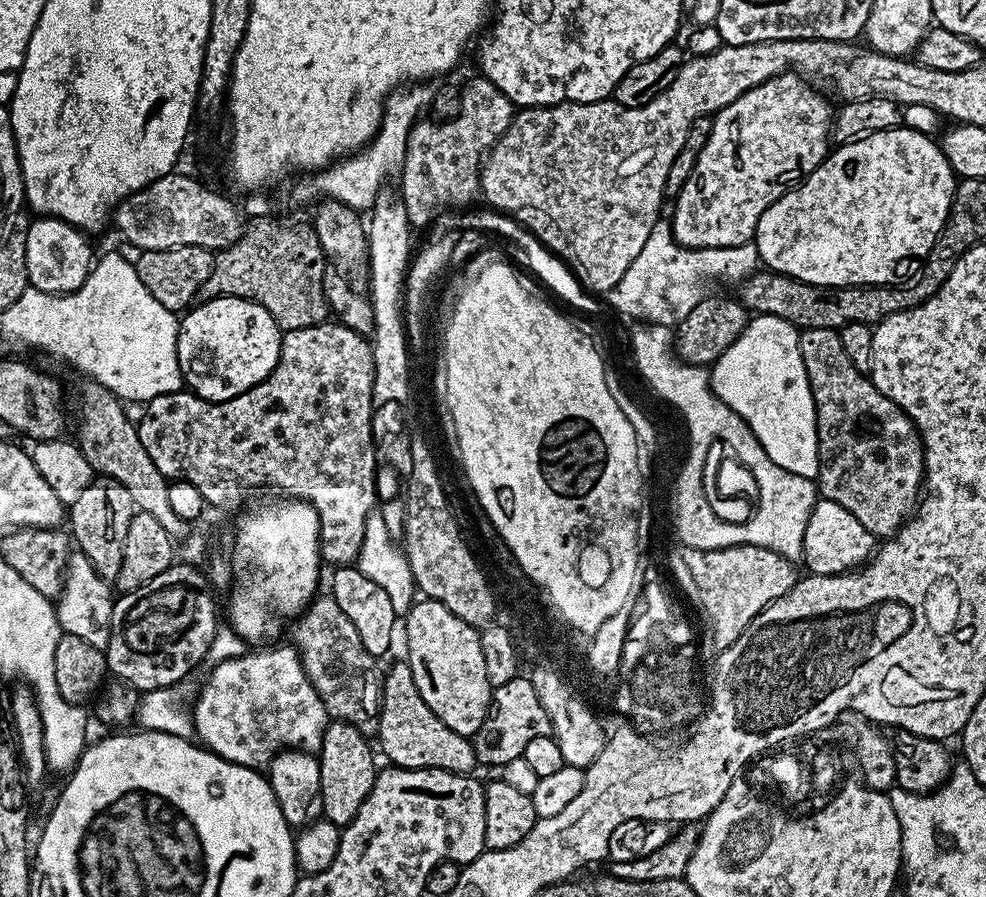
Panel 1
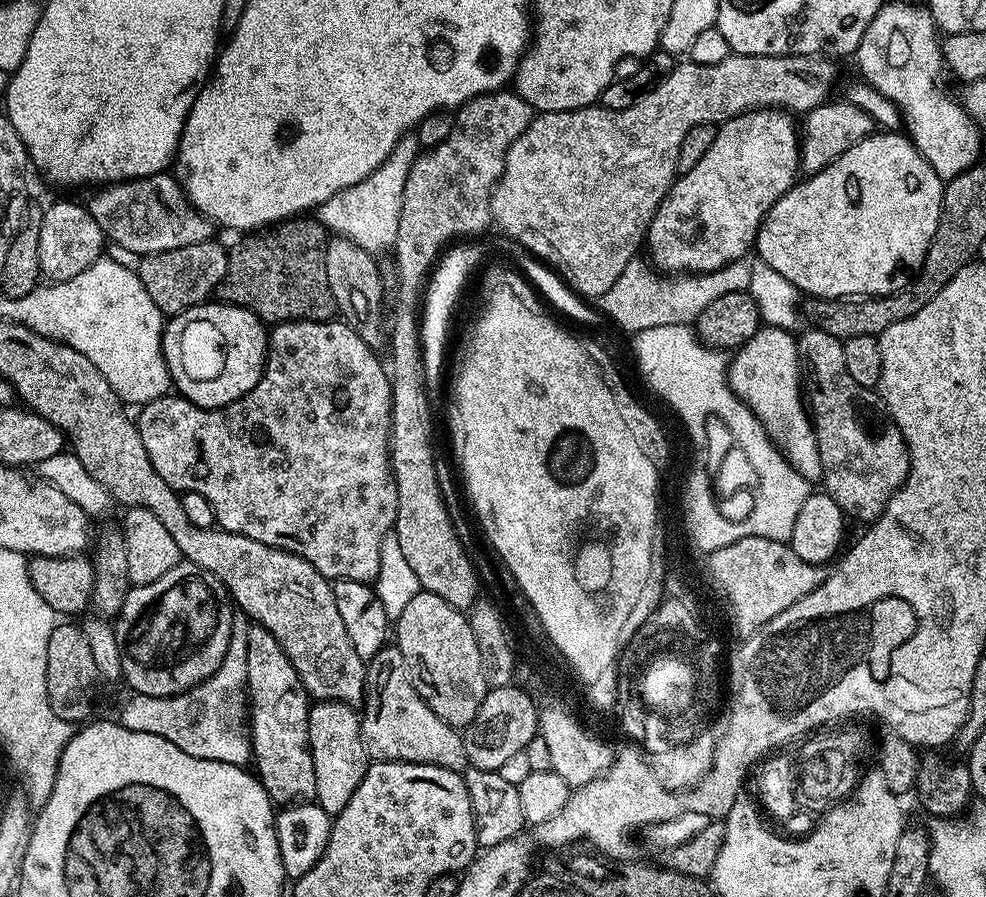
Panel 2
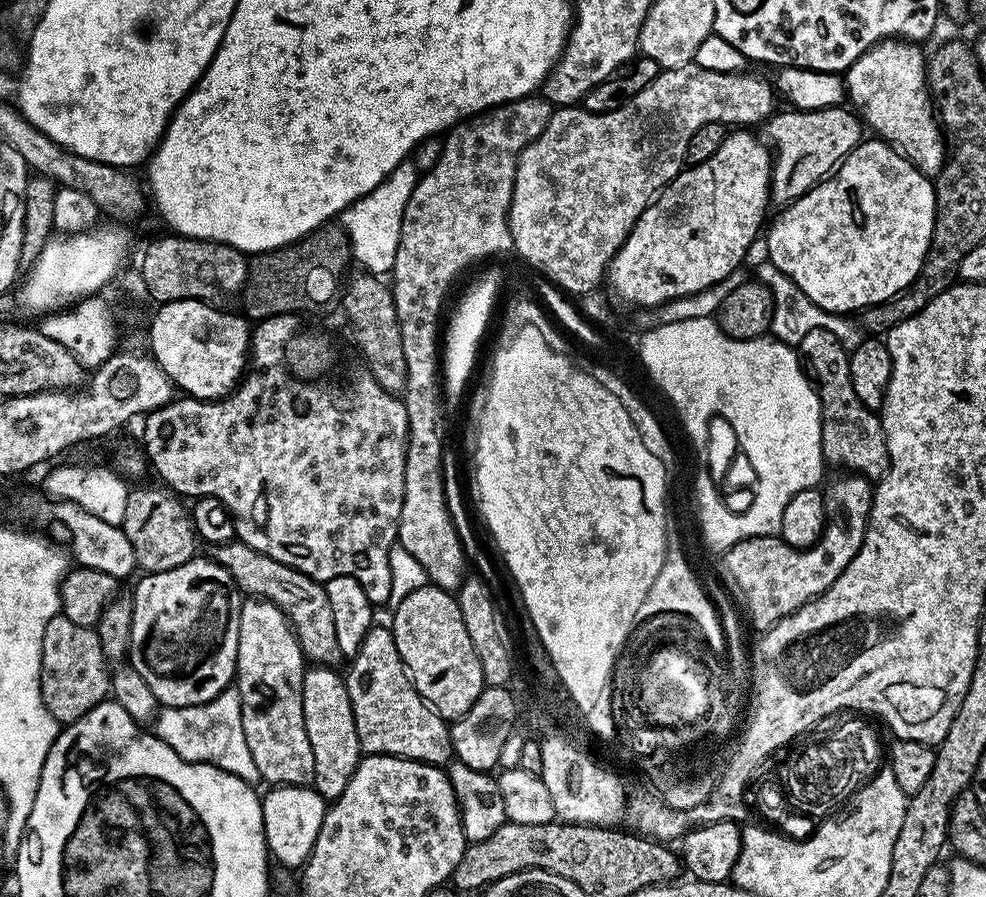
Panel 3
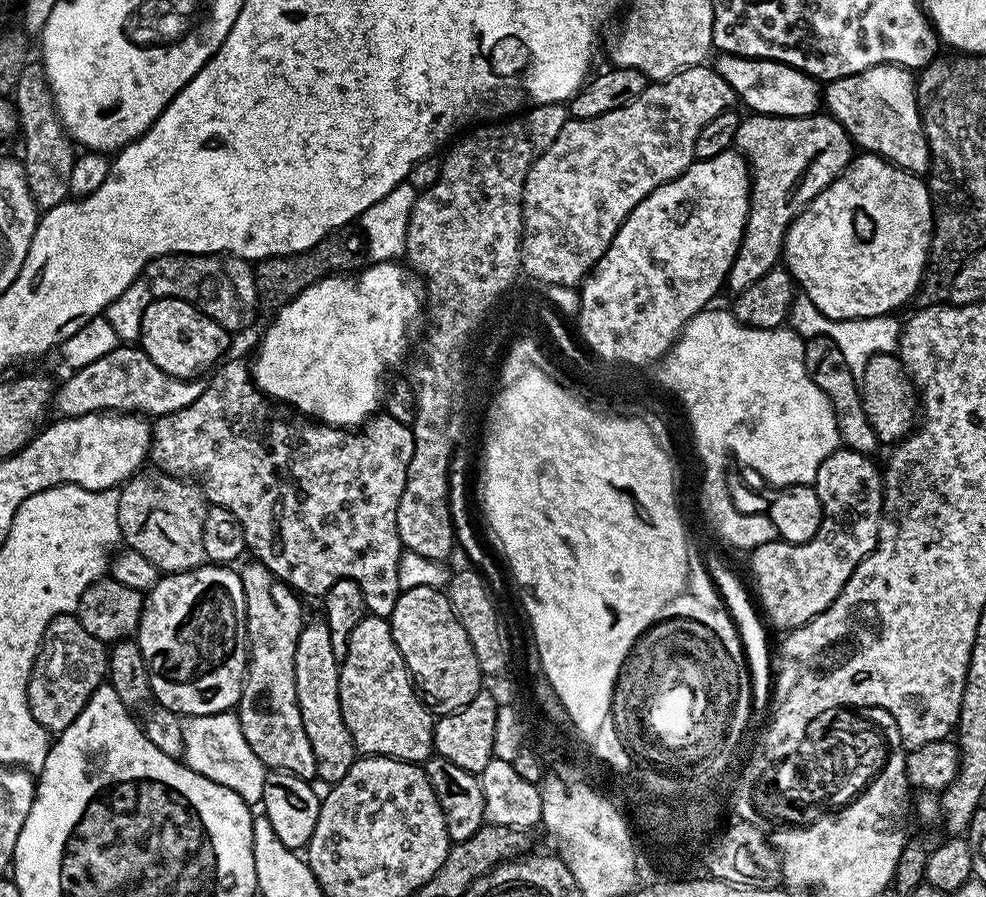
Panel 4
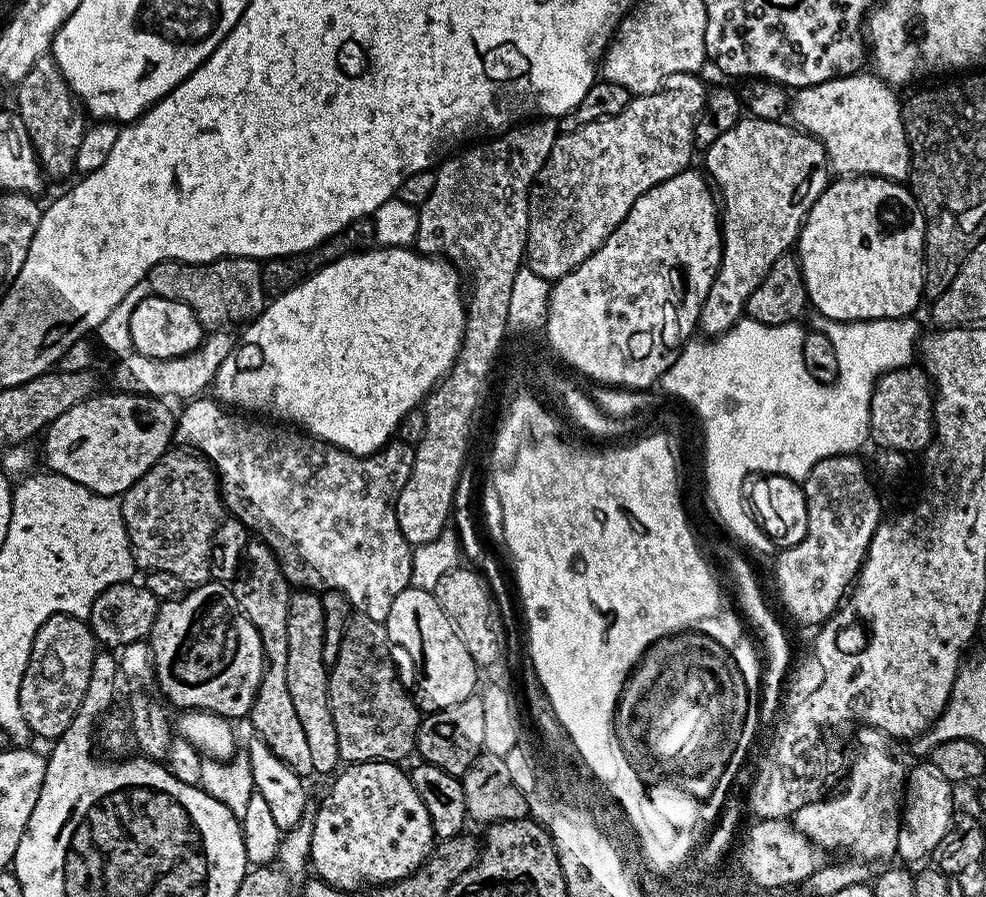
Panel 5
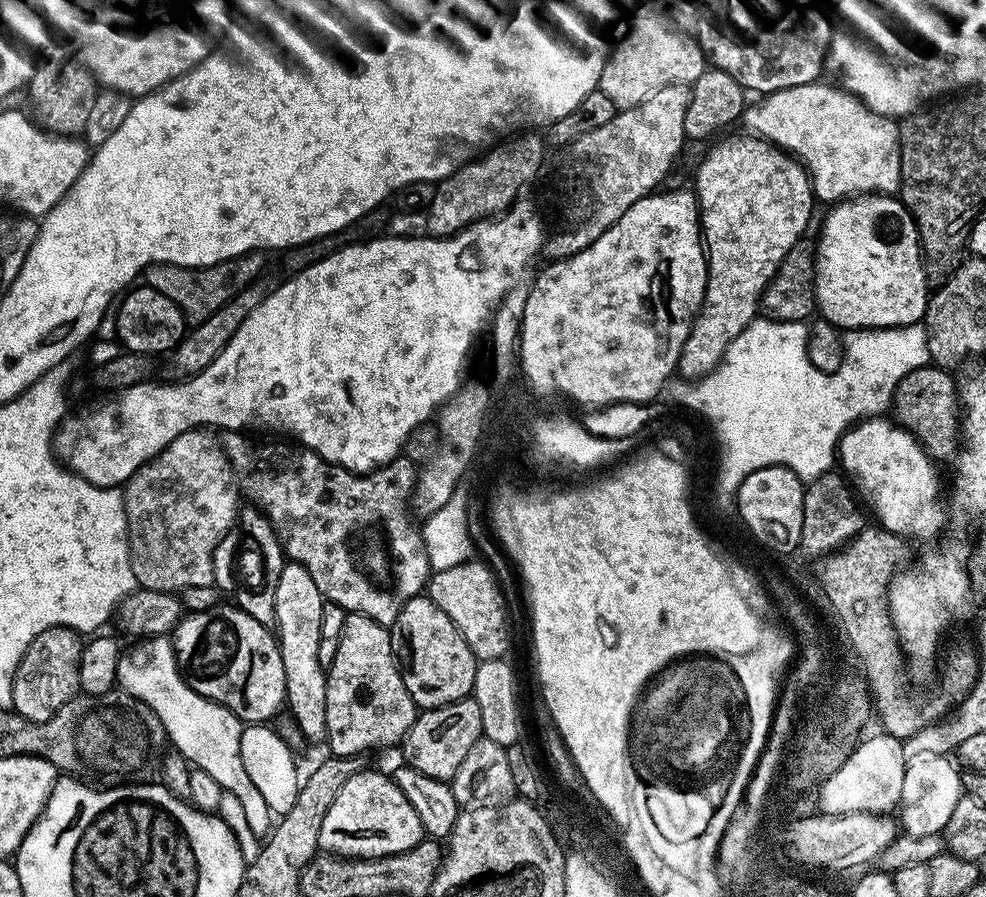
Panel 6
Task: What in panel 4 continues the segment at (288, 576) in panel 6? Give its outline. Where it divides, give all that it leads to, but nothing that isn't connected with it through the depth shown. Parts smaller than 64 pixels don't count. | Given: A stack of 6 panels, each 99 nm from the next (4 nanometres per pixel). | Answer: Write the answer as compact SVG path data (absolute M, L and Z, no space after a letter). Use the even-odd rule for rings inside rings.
M322 618L309 619L298 634L294 650L294 682L302 726L306 730L306 738L310 738L310 750L314 750L316 776L324 779L325 785L334 785L346 778L350 766L358 759L358 753L342 718L338 694L340 661L334 658L334 642L330 642L328 624Z

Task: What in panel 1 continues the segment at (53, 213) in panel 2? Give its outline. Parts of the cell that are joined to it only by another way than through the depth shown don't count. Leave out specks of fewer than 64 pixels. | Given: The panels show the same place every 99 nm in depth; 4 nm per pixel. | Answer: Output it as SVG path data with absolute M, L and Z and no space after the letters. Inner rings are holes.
M52 216L33 219L26 232L28 286L55 296L77 292L94 267L92 244L88 240L91 239L85 233L65 220L55 220Z

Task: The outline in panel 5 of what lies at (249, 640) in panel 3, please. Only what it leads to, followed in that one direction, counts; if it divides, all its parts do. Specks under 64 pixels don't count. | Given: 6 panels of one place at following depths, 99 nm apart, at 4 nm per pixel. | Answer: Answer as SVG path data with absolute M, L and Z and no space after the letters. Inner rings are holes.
M262 542L249 543L246 553L246 572L248 577L241 582L240 588L235 589L236 601L240 603L240 609L246 614L246 618L258 630L260 641L264 647L264 677L258 686L258 694L252 703L250 721L255 735L290 770L294 770L297 776L308 778L313 775L313 760L310 758L310 749L306 742L306 730L302 730L302 722L298 722L298 710L294 710L294 701L290 698L290 686L286 686L286 654L288 643L286 642L286 630L288 615L290 614L290 601L292 592L288 579L282 574L280 563Z

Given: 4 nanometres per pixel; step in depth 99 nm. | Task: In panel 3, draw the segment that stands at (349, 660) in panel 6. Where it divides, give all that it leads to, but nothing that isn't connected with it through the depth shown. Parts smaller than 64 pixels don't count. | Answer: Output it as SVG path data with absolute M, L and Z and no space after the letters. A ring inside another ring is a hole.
M372 627L349 664L352 665L346 671L346 683L361 753L369 756L401 756L403 760L437 766L447 765L453 759L449 725L416 692L398 654L391 627Z

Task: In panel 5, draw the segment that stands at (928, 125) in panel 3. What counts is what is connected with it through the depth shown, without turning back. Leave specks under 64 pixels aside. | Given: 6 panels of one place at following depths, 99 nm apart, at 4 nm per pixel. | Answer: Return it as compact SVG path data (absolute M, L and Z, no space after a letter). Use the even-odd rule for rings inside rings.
M864 75L837 76L835 80L799 89L790 100L791 123L800 131L809 132L814 139L822 142L833 173L844 178L881 176L897 182L907 181L912 170L912 155L904 129L901 97L896 97L897 89L879 76Z

